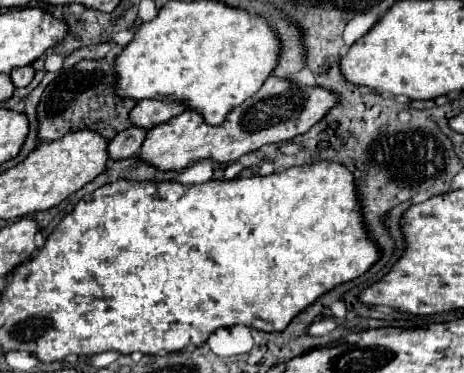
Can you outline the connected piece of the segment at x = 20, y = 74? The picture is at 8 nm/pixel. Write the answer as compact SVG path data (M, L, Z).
M23 66L23 68L15 68L13 72L11 72L11 78L13 78L13 84L15 84L15 88L25 88L31 80L33 80L33 76L35 76L35 70L33 70L33 66Z

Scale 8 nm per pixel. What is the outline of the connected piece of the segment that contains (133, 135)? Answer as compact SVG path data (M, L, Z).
M135 126L119 132L113 140L109 140L107 154L111 156L111 160L123 160L123 158L135 156L145 140L145 134L147 134L145 130L135 128Z

